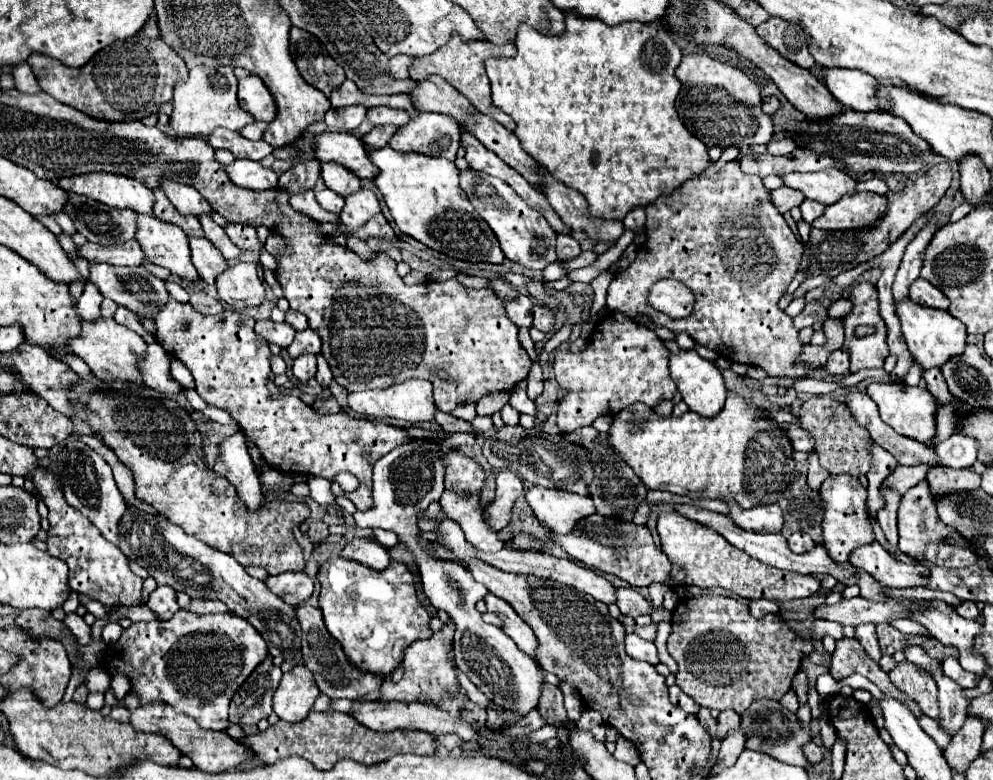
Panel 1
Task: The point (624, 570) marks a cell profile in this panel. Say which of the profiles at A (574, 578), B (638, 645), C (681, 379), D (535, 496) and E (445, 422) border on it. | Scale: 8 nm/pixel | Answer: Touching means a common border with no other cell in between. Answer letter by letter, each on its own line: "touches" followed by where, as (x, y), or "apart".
A: touches (591, 567)
B: apart
C: apart
D: touches (575, 526)
E: apart

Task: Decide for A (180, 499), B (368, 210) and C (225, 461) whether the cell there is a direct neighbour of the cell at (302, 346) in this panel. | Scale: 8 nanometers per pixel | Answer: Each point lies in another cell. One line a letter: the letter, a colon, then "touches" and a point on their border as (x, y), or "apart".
A: apart
B: apart
C: apart

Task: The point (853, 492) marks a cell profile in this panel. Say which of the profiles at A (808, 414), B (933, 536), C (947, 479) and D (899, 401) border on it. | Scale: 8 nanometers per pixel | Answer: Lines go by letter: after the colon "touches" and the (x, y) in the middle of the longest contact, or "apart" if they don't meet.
A: touches (845, 474)
B: apart
C: apart
D: apart

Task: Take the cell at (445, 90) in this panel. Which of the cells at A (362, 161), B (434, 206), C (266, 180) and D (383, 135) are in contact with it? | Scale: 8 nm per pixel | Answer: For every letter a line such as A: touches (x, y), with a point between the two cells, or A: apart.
A: apart
B: apart
C: apart
D: apart

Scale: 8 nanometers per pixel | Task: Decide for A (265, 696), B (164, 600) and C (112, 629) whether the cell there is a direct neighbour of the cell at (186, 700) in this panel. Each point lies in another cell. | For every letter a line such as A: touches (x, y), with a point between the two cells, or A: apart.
A: touches (239, 687)
B: touches (170, 618)
C: touches (117, 639)

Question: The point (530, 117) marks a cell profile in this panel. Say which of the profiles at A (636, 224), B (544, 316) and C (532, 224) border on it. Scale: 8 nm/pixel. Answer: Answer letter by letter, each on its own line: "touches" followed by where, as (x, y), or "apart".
A: touches (632, 210)
B: apart
C: apart

